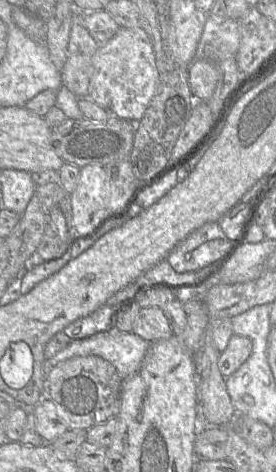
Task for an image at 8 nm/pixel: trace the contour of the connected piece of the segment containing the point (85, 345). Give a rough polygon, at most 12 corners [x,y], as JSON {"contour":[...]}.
{"contour":[[116,329],[75,339],[47,367],[99,356],[123,380],[139,371],[150,343]]}

